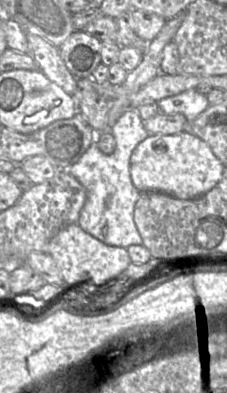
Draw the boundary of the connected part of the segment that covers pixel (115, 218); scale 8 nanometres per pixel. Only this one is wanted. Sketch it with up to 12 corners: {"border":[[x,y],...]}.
{"border":[[137,109],[68,169],[86,189],[79,226],[109,246],[143,245],[130,158],[150,134]]}

